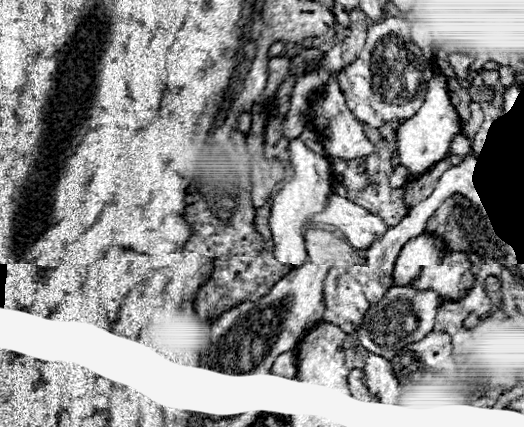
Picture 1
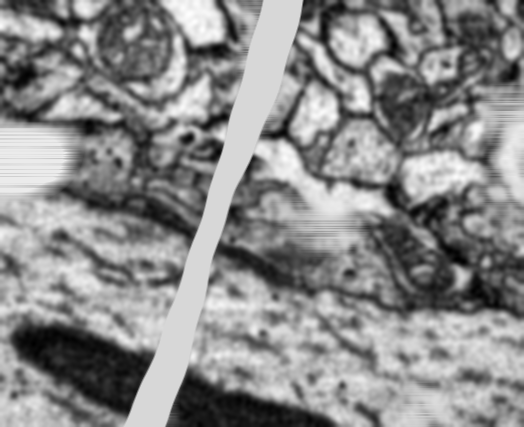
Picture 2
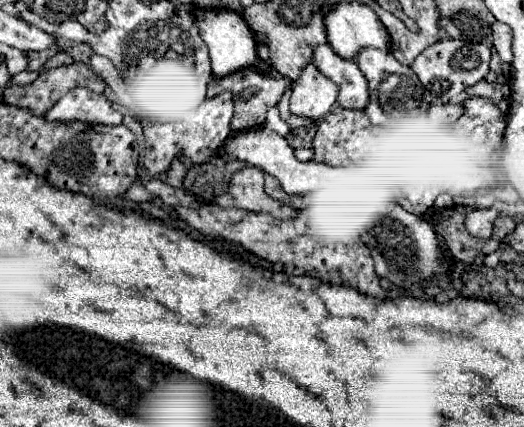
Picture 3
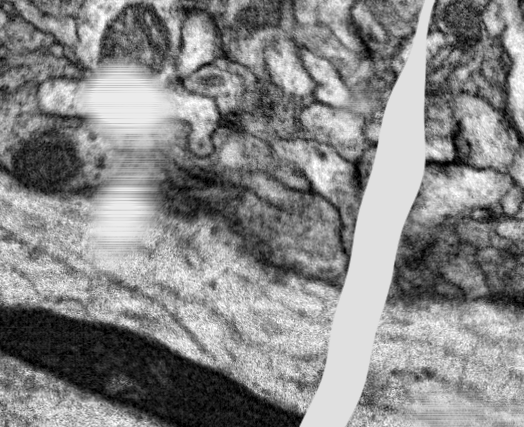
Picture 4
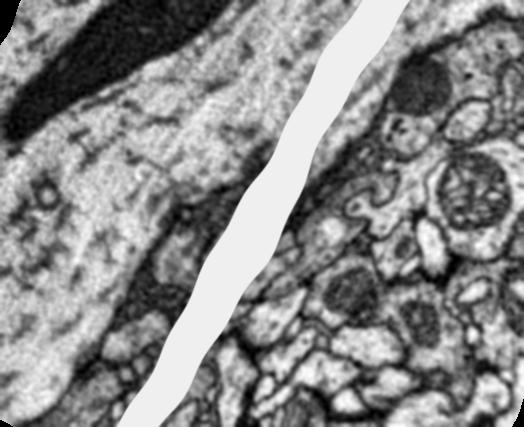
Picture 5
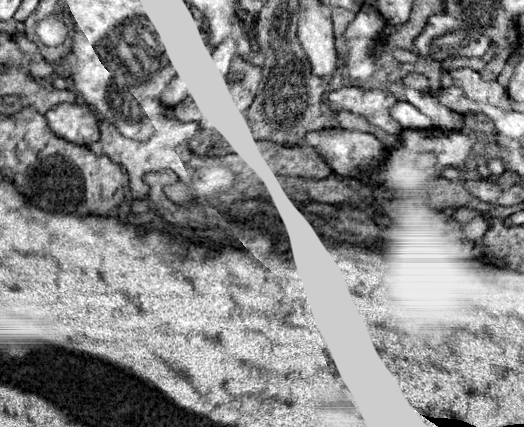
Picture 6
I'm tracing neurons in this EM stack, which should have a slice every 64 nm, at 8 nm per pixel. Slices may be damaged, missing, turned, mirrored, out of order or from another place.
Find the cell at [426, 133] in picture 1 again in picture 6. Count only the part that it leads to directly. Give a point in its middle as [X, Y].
[221, 58]

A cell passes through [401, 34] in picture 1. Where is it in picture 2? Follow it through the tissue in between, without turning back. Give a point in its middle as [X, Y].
[136, 44]

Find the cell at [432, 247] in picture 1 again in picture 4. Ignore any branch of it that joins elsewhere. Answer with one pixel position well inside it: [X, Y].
[315, 4]

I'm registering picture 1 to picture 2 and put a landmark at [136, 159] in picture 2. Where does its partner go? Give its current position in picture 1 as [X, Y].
[305, 40]

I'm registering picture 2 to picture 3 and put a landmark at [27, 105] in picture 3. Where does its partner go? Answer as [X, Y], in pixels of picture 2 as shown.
[20, 100]

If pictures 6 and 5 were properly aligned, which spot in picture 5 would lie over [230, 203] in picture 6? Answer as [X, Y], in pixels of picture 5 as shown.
[298, 234]

